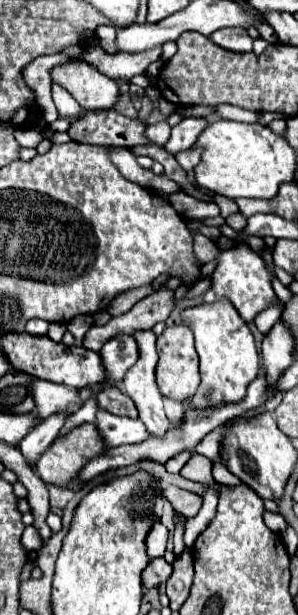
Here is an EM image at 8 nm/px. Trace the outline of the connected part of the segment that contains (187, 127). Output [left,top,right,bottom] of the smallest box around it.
[163,118,209,154]

